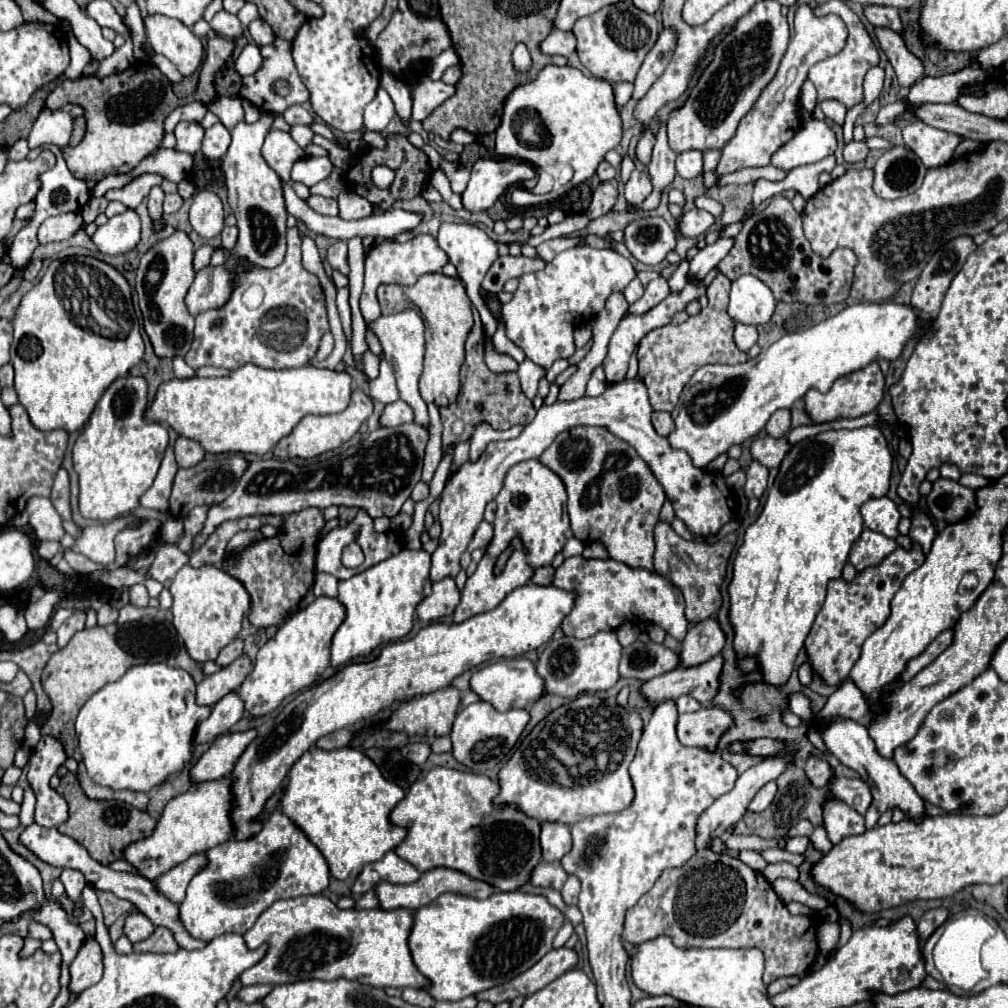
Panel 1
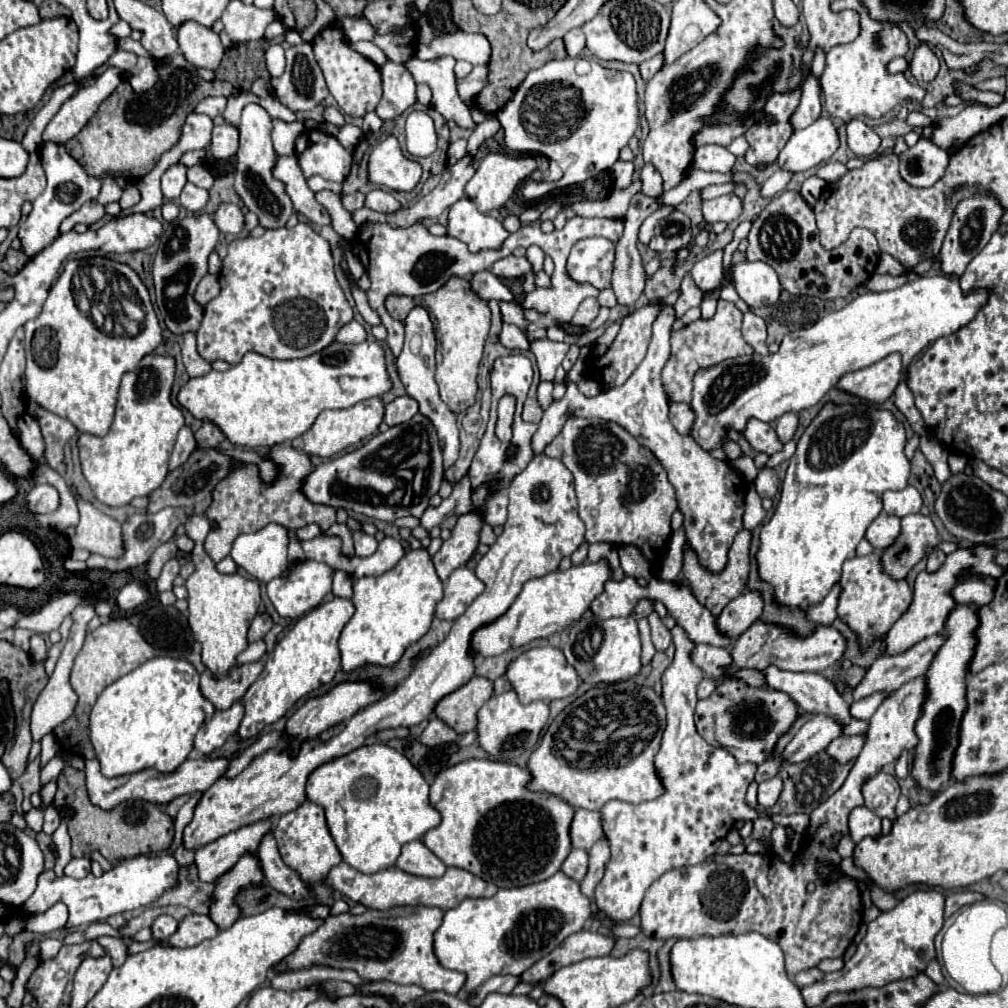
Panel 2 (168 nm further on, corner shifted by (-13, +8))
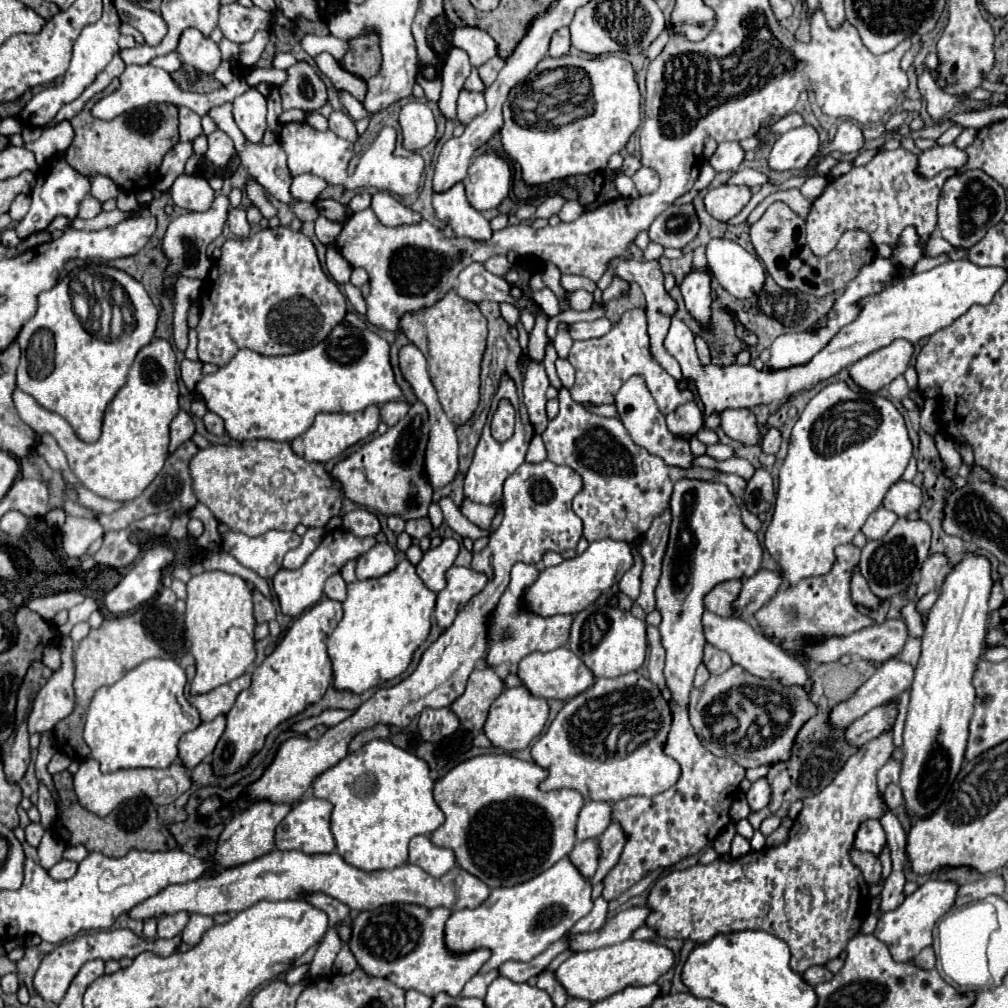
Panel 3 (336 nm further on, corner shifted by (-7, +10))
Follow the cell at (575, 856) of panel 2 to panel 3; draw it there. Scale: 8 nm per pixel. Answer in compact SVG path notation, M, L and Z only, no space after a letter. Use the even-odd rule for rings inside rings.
M598 838L592 840L584 840L584 842L576 842L574 850L570 852L570 860L576 864L576 868L586 876L592 878L596 868L598 868L598 860L600 860L600 842Z

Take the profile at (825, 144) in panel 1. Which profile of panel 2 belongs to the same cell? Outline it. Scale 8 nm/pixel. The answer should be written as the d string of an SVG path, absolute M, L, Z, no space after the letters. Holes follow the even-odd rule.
M818 118L804 130L796 130L780 150L778 166L790 172L804 172L826 162L840 146L838 130L830 118Z

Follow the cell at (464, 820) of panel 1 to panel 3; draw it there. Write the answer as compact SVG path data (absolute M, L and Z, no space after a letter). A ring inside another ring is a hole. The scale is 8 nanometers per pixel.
M484 754L458 764L434 786L434 800L446 814L446 822L432 832L430 840L436 846L454 850L458 864L490 888L516 886L538 876L568 856L574 848L576 820L584 806L584 798L576 790L564 788L556 792L542 792L540 782L546 776L548 770L540 768L536 762L524 762L510 754Z

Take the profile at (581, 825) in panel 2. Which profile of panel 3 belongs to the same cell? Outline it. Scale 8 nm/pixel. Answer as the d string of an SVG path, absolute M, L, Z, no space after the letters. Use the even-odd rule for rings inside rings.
M586 802L578 816L576 836L578 840L598 838L604 832L604 828L608 828L610 822L612 822L610 802Z

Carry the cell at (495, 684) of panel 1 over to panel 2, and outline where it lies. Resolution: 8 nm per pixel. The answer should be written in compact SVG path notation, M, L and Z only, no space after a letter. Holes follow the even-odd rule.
M542 646L542 648L530 648L522 652L518 658L514 658L506 668L506 680L512 684L512 690L518 694L518 700L522 704L530 704L536 700L556 700L566 698L574 694L574 690L580 684L580 678L576 670L566 662L564 654L558 648Z

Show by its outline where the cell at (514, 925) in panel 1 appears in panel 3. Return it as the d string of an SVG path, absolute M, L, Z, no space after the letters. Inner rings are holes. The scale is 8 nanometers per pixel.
M564 856L546 872L510 886L494 888L490 898L474 910L452 912L446 924L448 948L454 952L470 952L472 948L490 948L492 956L480 970L490 972L508 960L528 962L542 954L552 942L566 934L580 918L592 910L592 884Z

